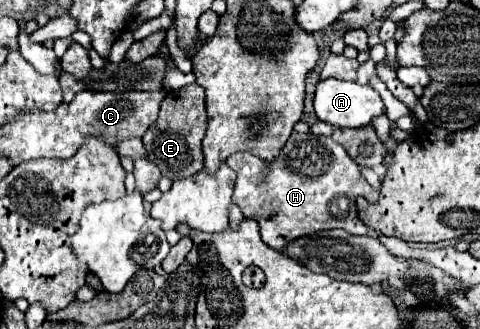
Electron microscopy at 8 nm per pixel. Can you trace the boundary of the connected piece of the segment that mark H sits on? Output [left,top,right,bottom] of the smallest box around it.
[226,132,380,250]

